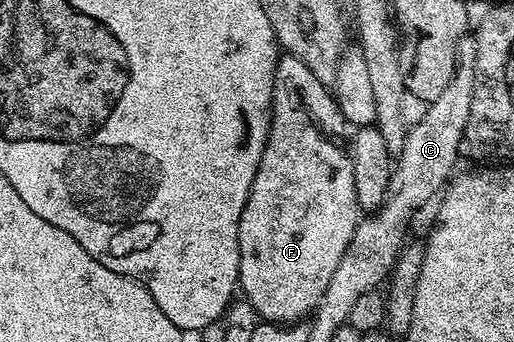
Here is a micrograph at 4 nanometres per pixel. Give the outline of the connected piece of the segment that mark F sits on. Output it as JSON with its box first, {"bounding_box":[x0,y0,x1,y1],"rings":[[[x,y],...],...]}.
{"bounding_box":[238,56,362,324],"rings":[[[284,56],[277,61],[272,93],[272,123],[268,126],[268,143],[262,152],[242,220],[238,224],[240,253],[239,289],[263,321],[277,324],[296,324],[307,319],[338,268],[338,260],[346,252],[358,228],[362,211],[358,196],[354,196],[352,156],[328,134],[346,130],[342,112],[333,91],[317,80],[314,72],[302,60]]]}

